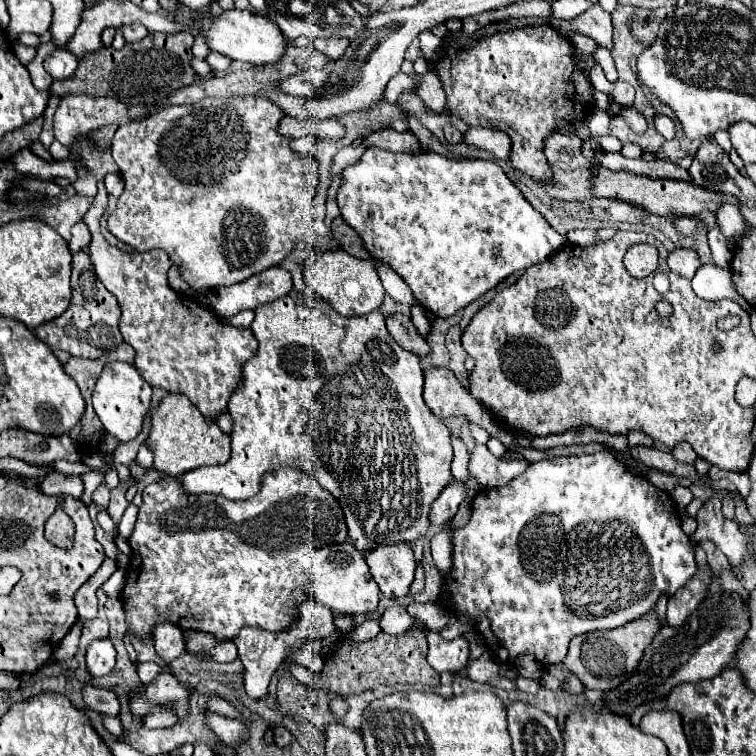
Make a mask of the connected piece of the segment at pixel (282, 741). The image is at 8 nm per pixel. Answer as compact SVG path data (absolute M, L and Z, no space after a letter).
M275 725L275 727L273 727L273 733L275 733L275 743L277 743L279 747L285 747L285 745L289 745L289 743L293 741L293 735L291 735L289 729L283 727L283 725Z

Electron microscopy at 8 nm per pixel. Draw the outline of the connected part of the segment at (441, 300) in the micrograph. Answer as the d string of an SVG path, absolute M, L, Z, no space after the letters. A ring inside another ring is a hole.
M369 147L369 149L365 149L365 153L361 155L361 159L355 165L349 165L343 171L343 181L341 181L341 187L339 187L339 193L337 193L337 201L339 201L341 217L345 219L345 223L349 227L353 227L359 233L359 237L363 239L363 245L369 251L369 255L377 261L387 263L411 287L417 303L423 309L433 311L437 317L451 317L459 309L467 307L473 299L477 299L483 293L487 293L489 289L493 289L499 281L503 281L511 273L527 269L531 265L537 265L537 263L549 259L557 249L561 249L567 243L567 237L557 233L545 221L545 217L531 207L531 203L521 195L521 191L507 179L503 169L497 163L483 161L483 159L453 161L453 159L447 159L447 157L437 155L433 151L421 151L419 155L413 155L413 153L391 153L391 151L385 151L385 149L379 149L379 147ZM495 245L501 245L501 255L493 255Z

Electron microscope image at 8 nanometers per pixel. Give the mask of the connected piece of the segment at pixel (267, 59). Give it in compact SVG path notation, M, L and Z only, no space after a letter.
M249 9L225 11L221 17L217 17L213 21L209 21L209 13L203 13L203 15L199 15L197 31L205 33L211 51L219 51L219 53L227 55L229 59L247 61L251 65L277 63L277 59L281 59L281 55L287 47L285 39L281 39L281 33L277 31L277 23L273 23L271 19L265 19L263 15L257 15L255 11L249 11Z

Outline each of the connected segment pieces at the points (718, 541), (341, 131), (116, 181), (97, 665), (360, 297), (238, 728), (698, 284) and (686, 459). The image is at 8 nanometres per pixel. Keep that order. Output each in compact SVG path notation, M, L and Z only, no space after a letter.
M711 497L703 503L703 507L697 513L697 531L691 535L691 541L713 541L729 559L731 565L739 567L741 559L745 559L749 555L747 549L747 539L745 535L739 531L739 525L731 519L725 519L721 513L721 499L719 497Z
M327 119L327 121L323 121L323 123L317 123L315 125L315 129L313 129L319 137L323 137L323 139L339 139L339 137L343 137L345 135L345 127L335 119Z
M107 173L107 175L105 175L105 187L107 187L109 195L119 197L119 195L123 193L123 179L121 179L121 175L117 175L117 173Z
M107 637L95 639L87 647L87 669L89 669L89 673L95 677L107 675L115 667L115 655L117 655L117 651L115 651L111 639L107 639Z
M319 251L307 257L305 267L305 281L309 287L317 291L321 299L325 299L339 315L367 315L379 309L383 301L383 285L375 271L373 259L357 259L345 251Z
M209 713L207 721L209 721L209 727L229 745L245 743L249 739L249 733L247 733L245 725L239 723L239 721L233 721L233 719L217 715L217 713Z
M701 265L691 279L693 291L705 299L705 301L719 301L719 299L731 299L739 303L745 311L751 309L751 305L735 291L735 285L731 281L731 271L721 269L717 265Z
M679 443L671 453L673 453L673 457L675 457L677 461L681 461L681 463L695 463L695 459L697 459L697 455L695 455L695 451L691 449L689 443Z

